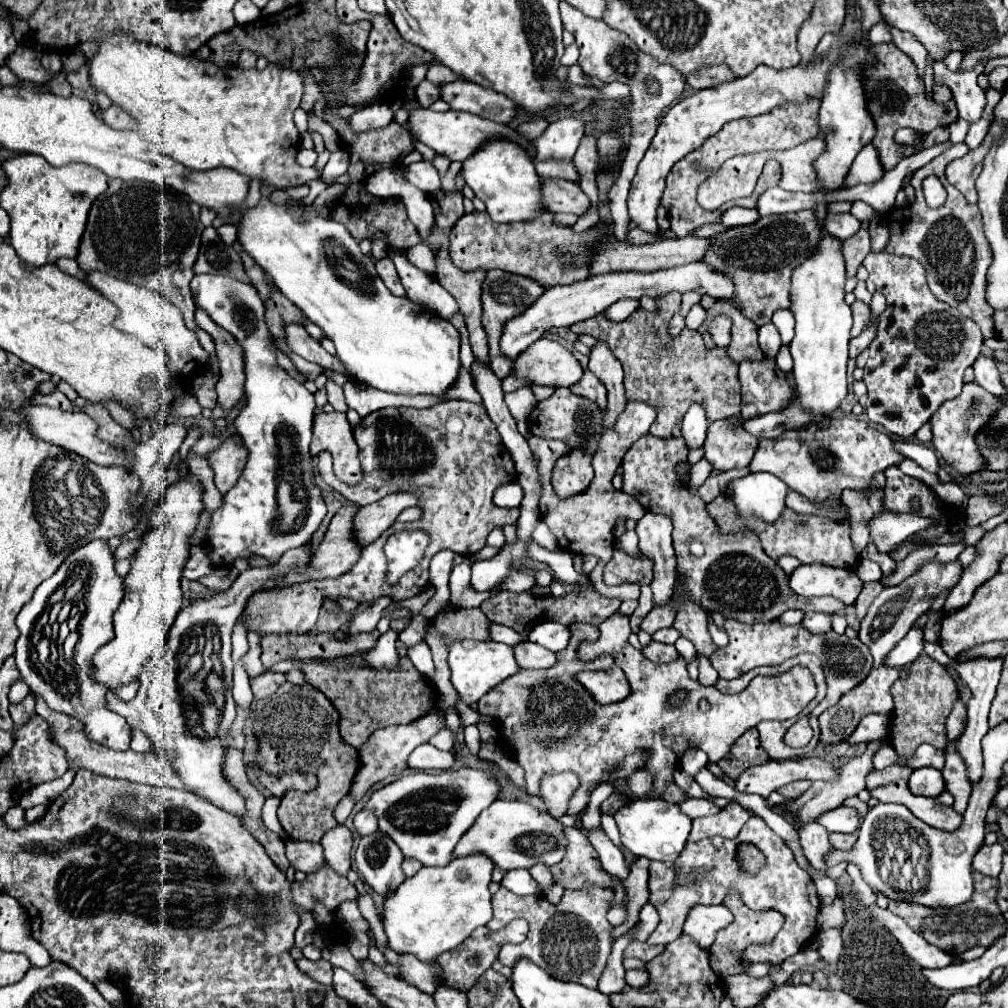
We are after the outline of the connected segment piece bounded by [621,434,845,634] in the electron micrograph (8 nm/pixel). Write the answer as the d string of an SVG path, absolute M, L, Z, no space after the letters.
M651 434L641 436L631 448L629 452L623 456L623 492L635 496L643 506L647 502L649 510L653 512L661 512L661 514L669 514L673 518L673 548L675 548L675 556L677 556L677 572L679 572L679 586L675 588L675 594L669 598L667 604L655 604L653 610L645 616L645 620L641 622L641 630L655 634L661 628L671 628L675 622L675 612L679 608L679 602L683 598L691 598L695 604L699 604L701 608L705 608L709 614L723 614L725 618L733 618L739 620L743 624L759 624L759 622L771 622L775 618L779 618L783 612L787 610L803 610L803 612L831 612L835 614L837 610L845 608L845 604L841 604L839 600L831 598L831 596L819 596L819 598L803 598L795 592L791 592L789 586L789 576L785 574L785 570L771 560L761 544L759 538L753 532L733 532L733 534L725 534L721 536L717 532L717 526L713 522L713 518L705 512L705 504L699 496L691 496L687 492L687 488L681 488L677 476L675 476L675 464L687 460L687 448L683 444L683 438L657 438Z

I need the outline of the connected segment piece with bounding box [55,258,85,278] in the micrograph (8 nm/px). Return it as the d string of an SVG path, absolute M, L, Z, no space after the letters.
M59 258L55 264L57 264L59 270L63 270L63 272L67 272L67 274L71 274L71 276L77 276L77 278L79 278L81 274L85 274L83 270L77 268L77 262L75 262L73 258Z

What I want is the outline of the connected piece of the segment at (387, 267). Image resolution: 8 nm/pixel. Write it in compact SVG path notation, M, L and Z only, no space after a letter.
M389 256L377 260L377 262L375 262L375 268L377 268L377 274L381 276L381 280L385 282L385 286L391 290L391 294L395 294L395 296L405 296L405 290L403 290L401 282L399 282L397 270L395 270L395 266L393 266L393 262L391 262Z

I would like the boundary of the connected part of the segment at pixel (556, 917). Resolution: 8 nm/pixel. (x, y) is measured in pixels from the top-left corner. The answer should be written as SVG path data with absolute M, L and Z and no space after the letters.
M585 884L581 890L565 890L559 904L551 904L543 894L517 896L501 888L493 896L493 918L487 928L505 928L513 918L523 918L529 922L529 934L521 944L505 944L499 952L499 962L503 966L513 966L519 956L525 956L553 978L597 988L615 942L611 936L613 926L605 918L613 898L613 890L593 884Z

